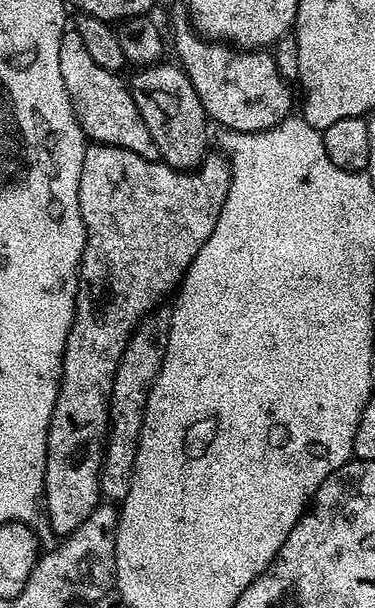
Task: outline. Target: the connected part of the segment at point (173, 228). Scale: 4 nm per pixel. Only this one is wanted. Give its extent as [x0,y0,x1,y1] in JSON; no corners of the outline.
[42,143,230,538]

